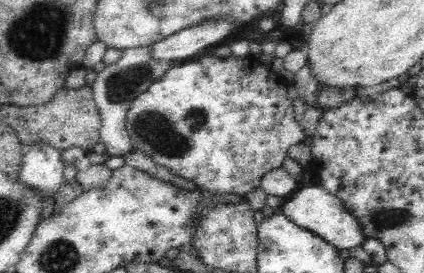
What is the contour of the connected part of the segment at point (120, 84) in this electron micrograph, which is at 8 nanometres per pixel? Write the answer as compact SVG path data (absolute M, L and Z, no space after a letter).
M151 46L124 49L119 61L107 64L105 68L97 74L95 81L90 88L93 97L100 111L102 119L100 141L105 144L109 156L122 156L132 152L131 138L125 128L127 121L127 111L131 101L141 95L153 81L159 81L165 71L173 66L173 61L155 60L151 56Z

